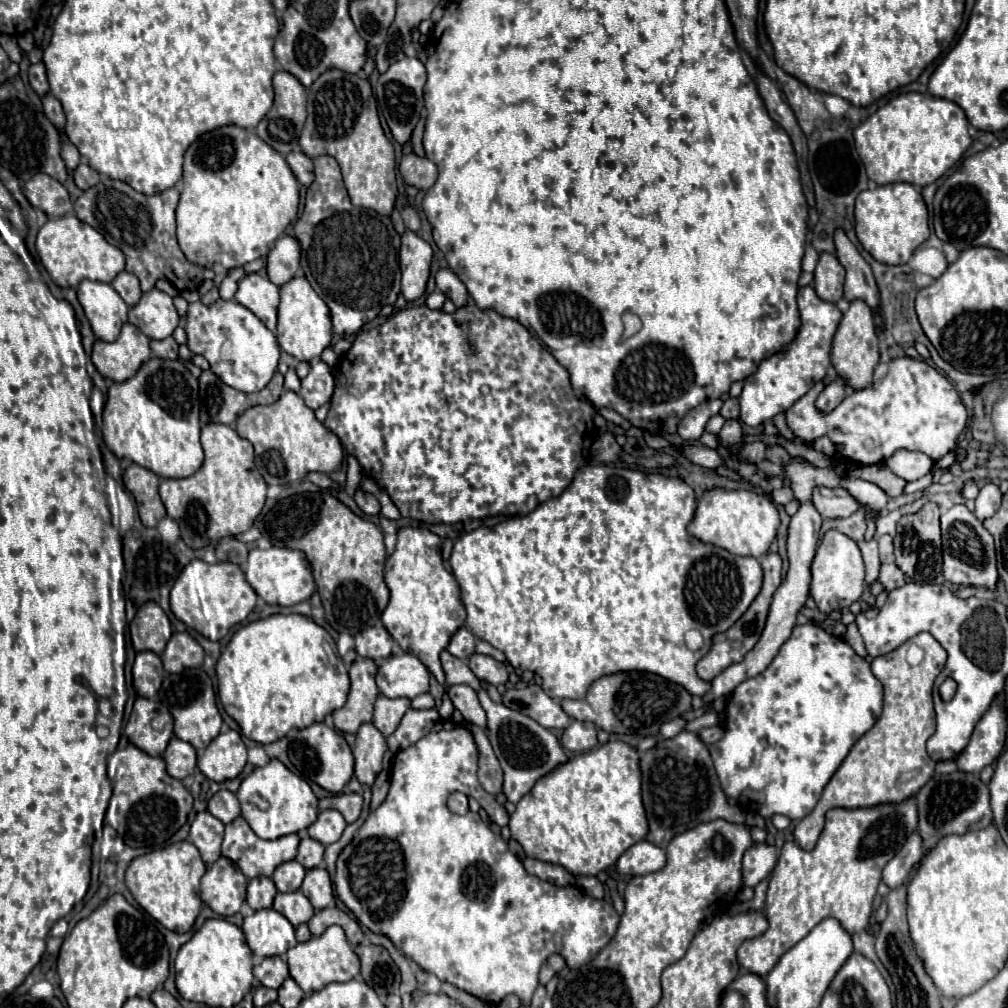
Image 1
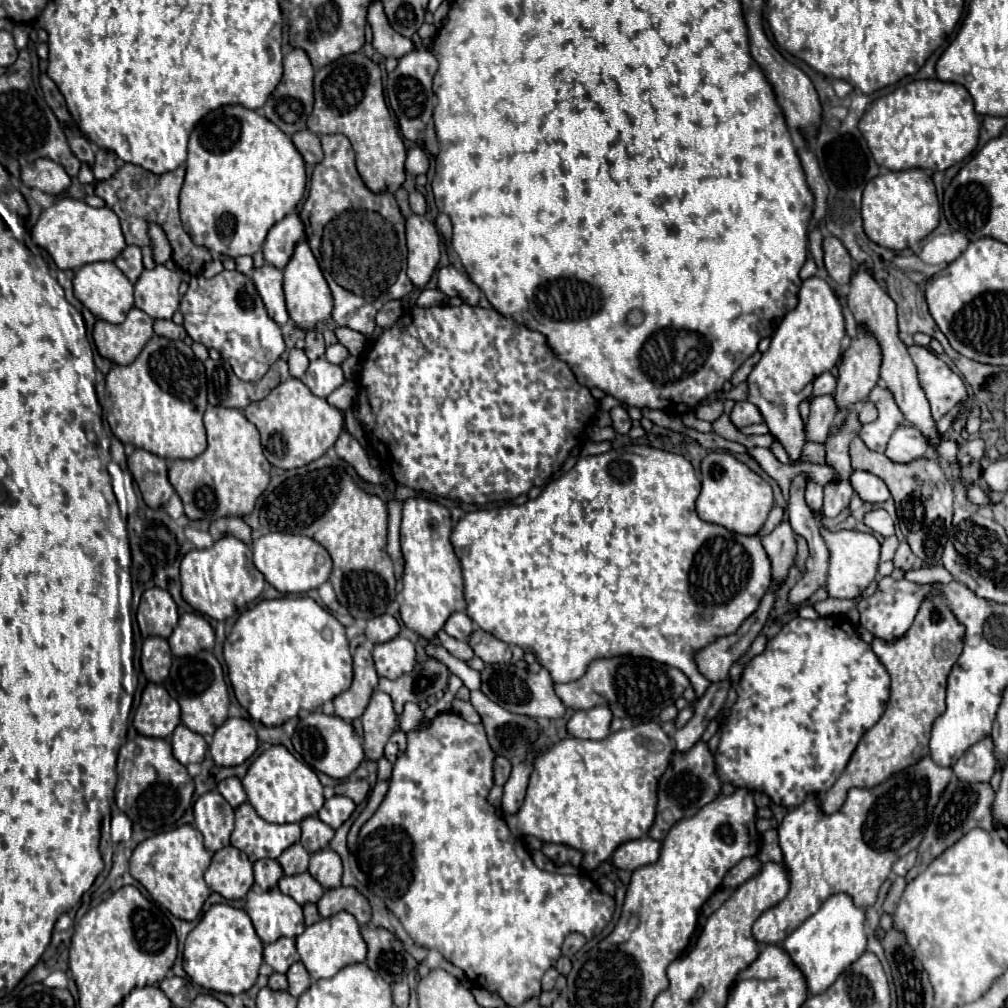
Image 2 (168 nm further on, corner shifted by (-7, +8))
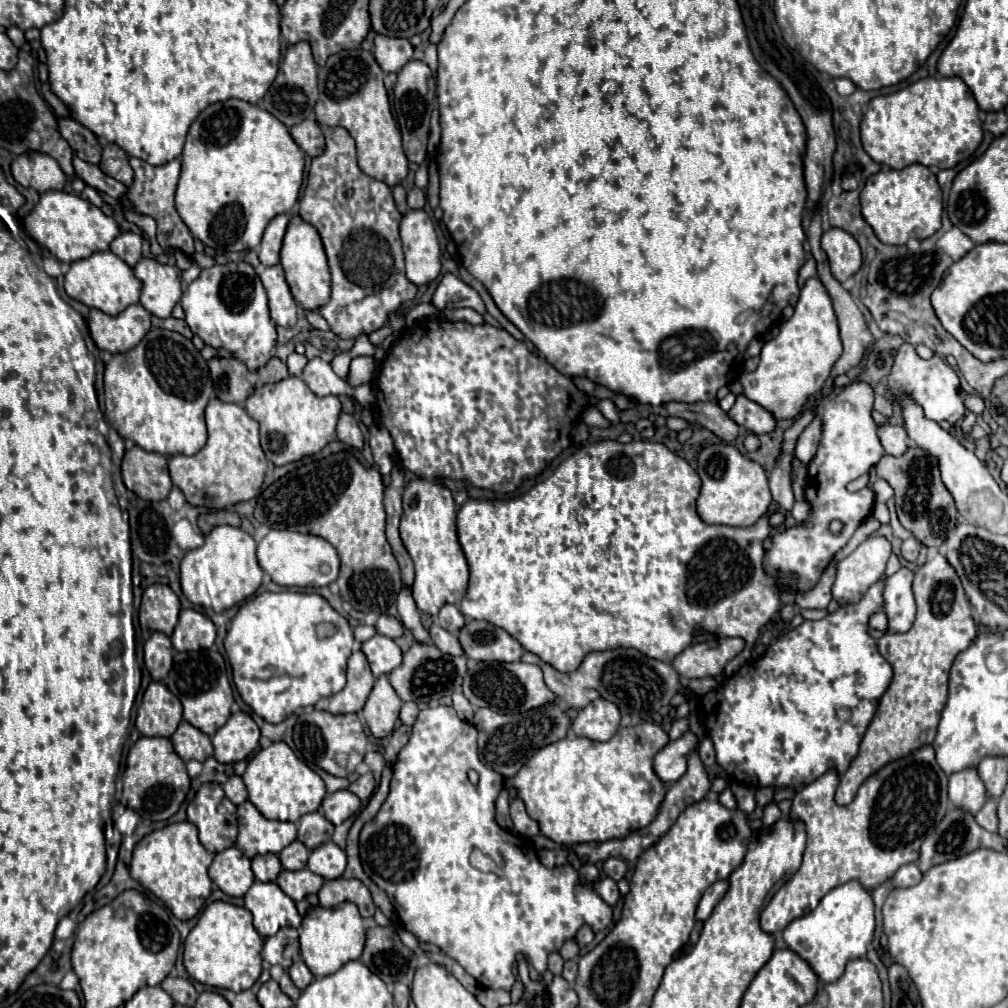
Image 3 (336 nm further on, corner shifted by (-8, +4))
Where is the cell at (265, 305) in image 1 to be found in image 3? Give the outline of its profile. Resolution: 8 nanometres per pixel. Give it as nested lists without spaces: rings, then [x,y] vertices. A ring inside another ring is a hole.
[[[282,265],[264,267],[260,273],[260,279],[264,283],[264,289],[270,299],[270,317],[276,325],[282,327],[294,327],[298,317],[298,305],[290,293],[290,287],[284,279]]]

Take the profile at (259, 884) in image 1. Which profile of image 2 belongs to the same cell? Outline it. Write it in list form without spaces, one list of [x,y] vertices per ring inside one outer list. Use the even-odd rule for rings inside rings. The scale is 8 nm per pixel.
[[[261,859],[261,861],[255,863],[255,883],[263,891],[275,889],[281,877],[283,877],[283,869],[279,867],[277,861],[273,861],[273,859]]]

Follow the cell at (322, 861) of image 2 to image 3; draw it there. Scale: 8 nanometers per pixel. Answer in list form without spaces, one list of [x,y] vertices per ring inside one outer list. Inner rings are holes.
[[[326,841],[310,853],[308,869],[324,879],[338,879],[346,869],[346,853],[336,843]]]

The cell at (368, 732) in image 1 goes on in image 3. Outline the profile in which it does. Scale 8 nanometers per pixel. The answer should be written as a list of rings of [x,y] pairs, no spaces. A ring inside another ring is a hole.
[[[380,675],[362,709],[364,721],[374,733],[374,737],[384,739],[388,733],[392,733],[402,703],[404,701],[398,697],[398,693],[388,681],[388,675]]]

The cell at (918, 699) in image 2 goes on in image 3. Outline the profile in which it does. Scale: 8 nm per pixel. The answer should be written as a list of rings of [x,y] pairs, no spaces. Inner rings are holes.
[[[938,553],[920,565],[914,577],[914,595],[918,613],[912,627],[906,633],[890,633],[878,639],[878,649],[892,665],[894,679],[878,701],[878,709],[860,743],[856,759],[850,763],[848,771],[840,775],[836,791],[838,805],[852,803],[858,787],[886,763],[932,743],[946,705],[948,671],[952,661],[976,639],[978,629],[972,617],[972,605],[964,593],[960,577],[944,555]]]

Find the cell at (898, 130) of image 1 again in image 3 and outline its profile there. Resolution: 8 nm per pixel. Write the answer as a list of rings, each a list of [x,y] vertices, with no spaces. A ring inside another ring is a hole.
[[[926,77],[902,91],[890,95],[876,95],[870,99],[866,115],[862,119],[862,145],[864,151],[878,163],[892,169],[904,169],[912,163],[926,165],[934,171],[950,169],[962,159],[970,157],[982,143],[982,121],[978,103],[960,77]]]

